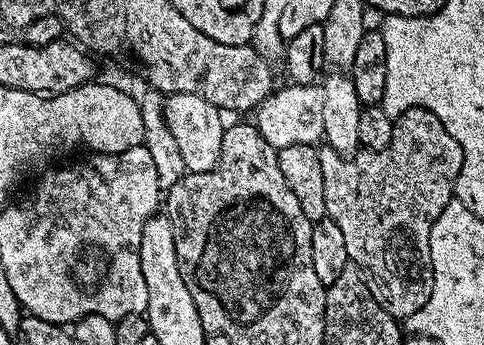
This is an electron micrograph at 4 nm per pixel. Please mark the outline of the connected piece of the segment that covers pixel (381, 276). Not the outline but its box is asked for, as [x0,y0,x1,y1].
[319,108,463,318]

